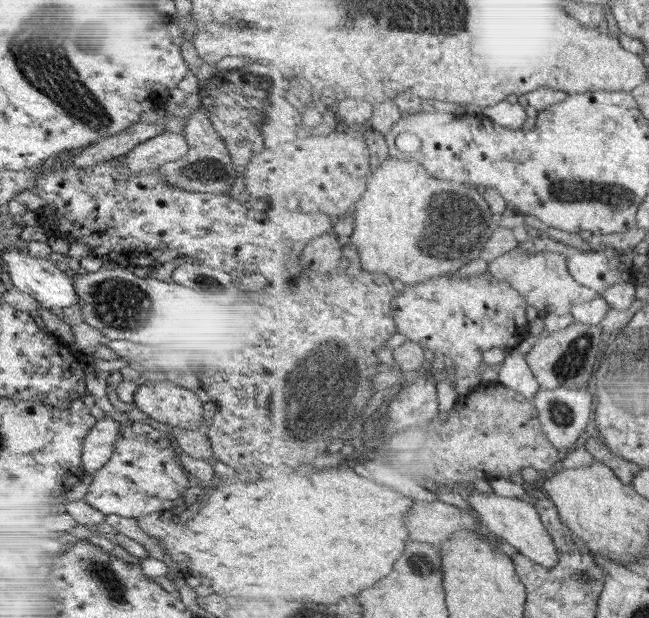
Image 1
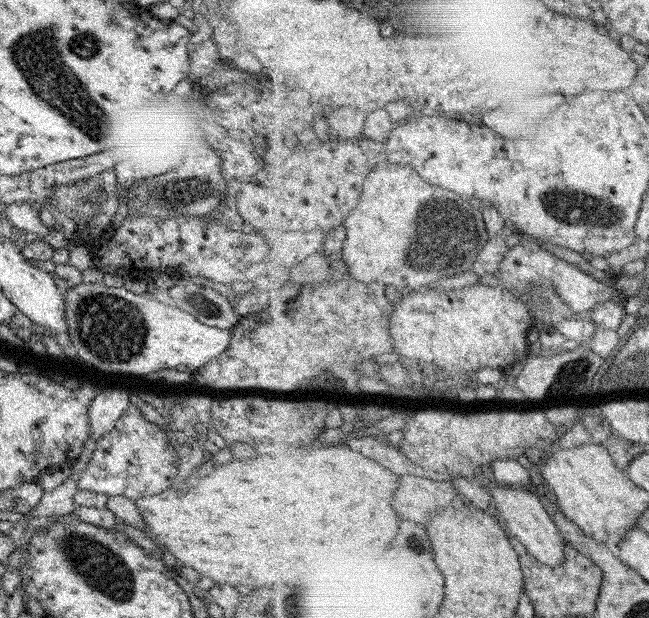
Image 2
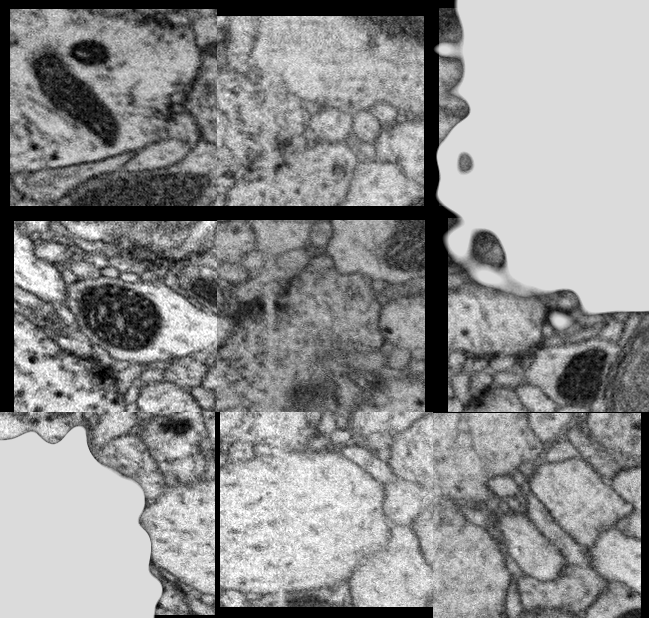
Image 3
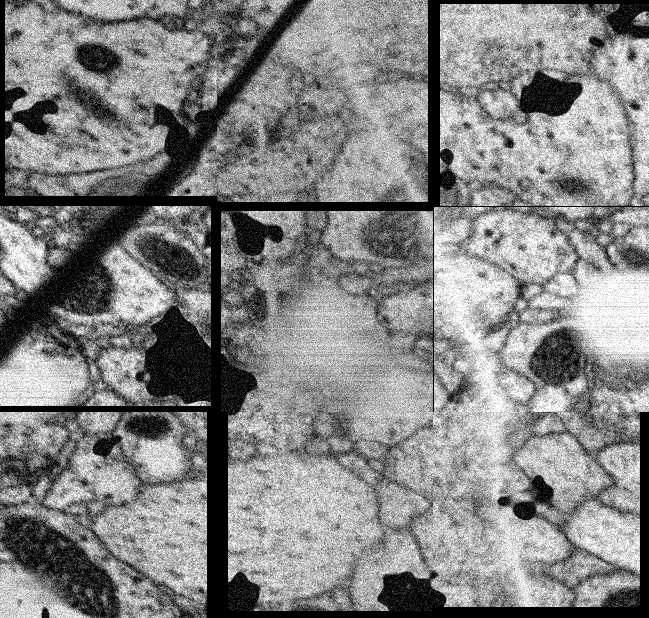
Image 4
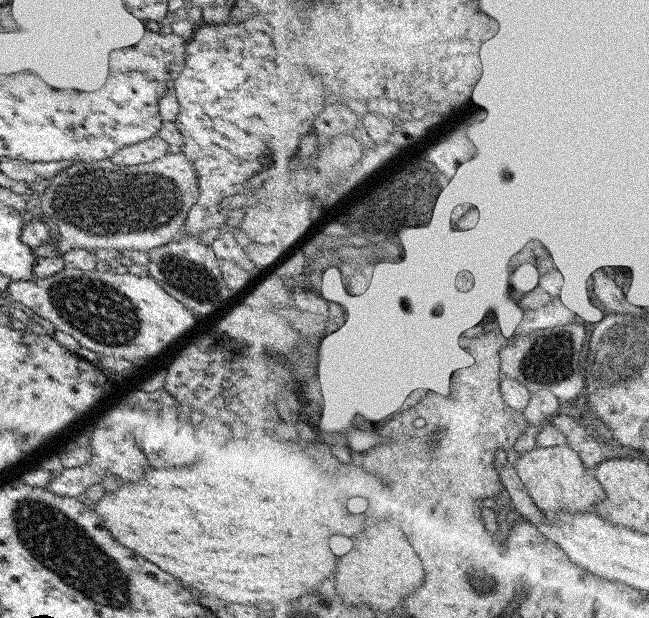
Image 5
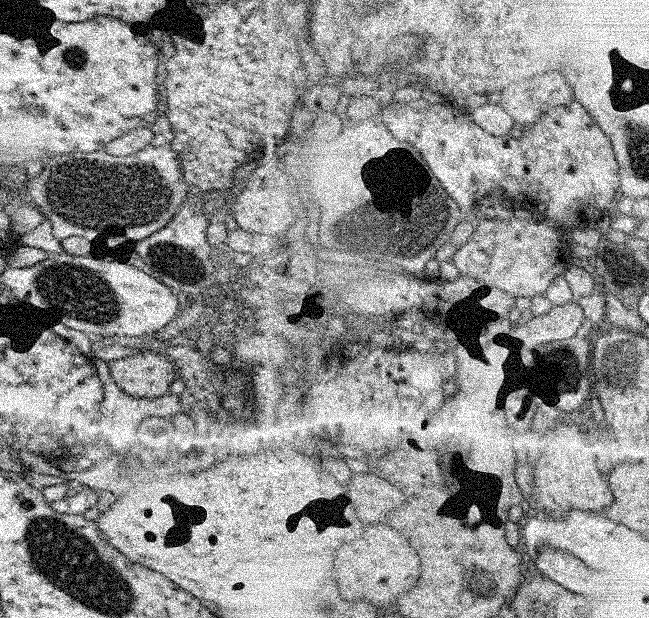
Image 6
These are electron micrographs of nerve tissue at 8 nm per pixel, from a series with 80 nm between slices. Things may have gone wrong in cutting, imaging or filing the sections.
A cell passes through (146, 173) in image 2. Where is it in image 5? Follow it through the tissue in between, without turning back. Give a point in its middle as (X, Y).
(141, 153)

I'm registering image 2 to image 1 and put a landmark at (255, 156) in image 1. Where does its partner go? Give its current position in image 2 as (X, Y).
(253, 174)

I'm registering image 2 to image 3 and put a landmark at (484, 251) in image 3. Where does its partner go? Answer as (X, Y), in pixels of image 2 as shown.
(469, 253)

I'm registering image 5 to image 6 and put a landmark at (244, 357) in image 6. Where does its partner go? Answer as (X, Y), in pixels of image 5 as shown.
(230, 336)

